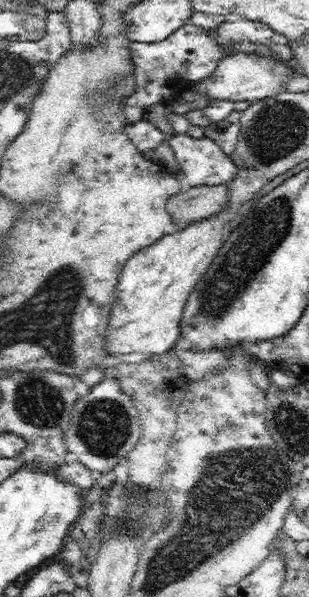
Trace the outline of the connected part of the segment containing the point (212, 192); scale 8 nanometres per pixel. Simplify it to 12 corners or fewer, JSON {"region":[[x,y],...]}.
{"region":[[228,184],[185,186],[166,204],[174,228],[218,214]]}

